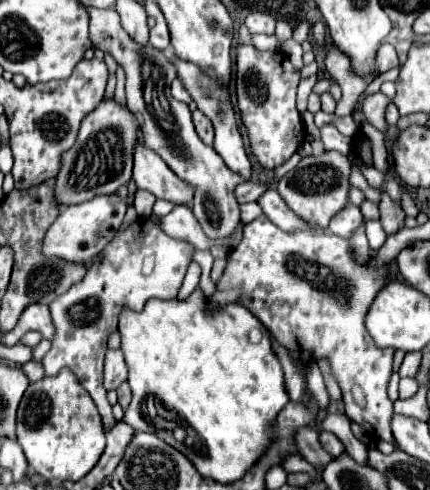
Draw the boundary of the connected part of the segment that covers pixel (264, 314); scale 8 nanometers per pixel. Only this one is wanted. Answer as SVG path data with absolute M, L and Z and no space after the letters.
M262 215L244 225L242 241L230 249L216 291L206 297L206 307L208 311L230 303L246 307L288 349L302 375L310 363L326 359L346 399L346 415L370 437L394 443L390 429L394 409L386 393L394 349L376 347L364 325L366 311L386 279L388 267L370 269L368 263L358 263L346 239L330 231L282 231Z

